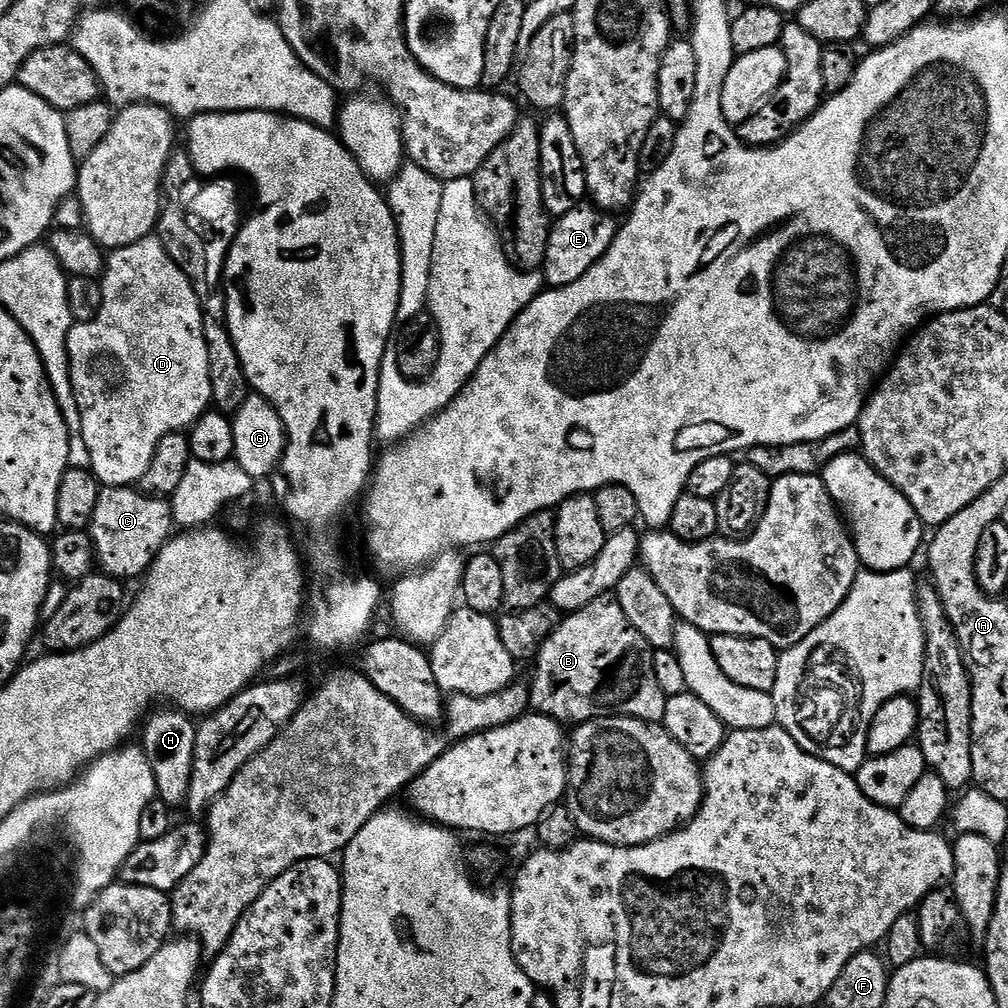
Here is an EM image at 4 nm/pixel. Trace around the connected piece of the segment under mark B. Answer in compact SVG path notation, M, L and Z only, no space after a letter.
M611 595L565 615L536 655L534 667L530 704L541 717L557 722L572 720L577 725L615 710L635 720L660 724L666 714L668 697L655 677L649 649Z

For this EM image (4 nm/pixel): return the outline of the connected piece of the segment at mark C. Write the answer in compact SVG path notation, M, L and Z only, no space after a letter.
M129 486L126 488L101 487L98 494L97 506L90 525L92 545L96 547L96 558L103 575L113 576L115 580L129 582L137 576L143 577L151 568L157 552L163 544L168 543L174 532L174 521L172 518L172 505L167 499L158 496L148 496L141 492L139 487Z

